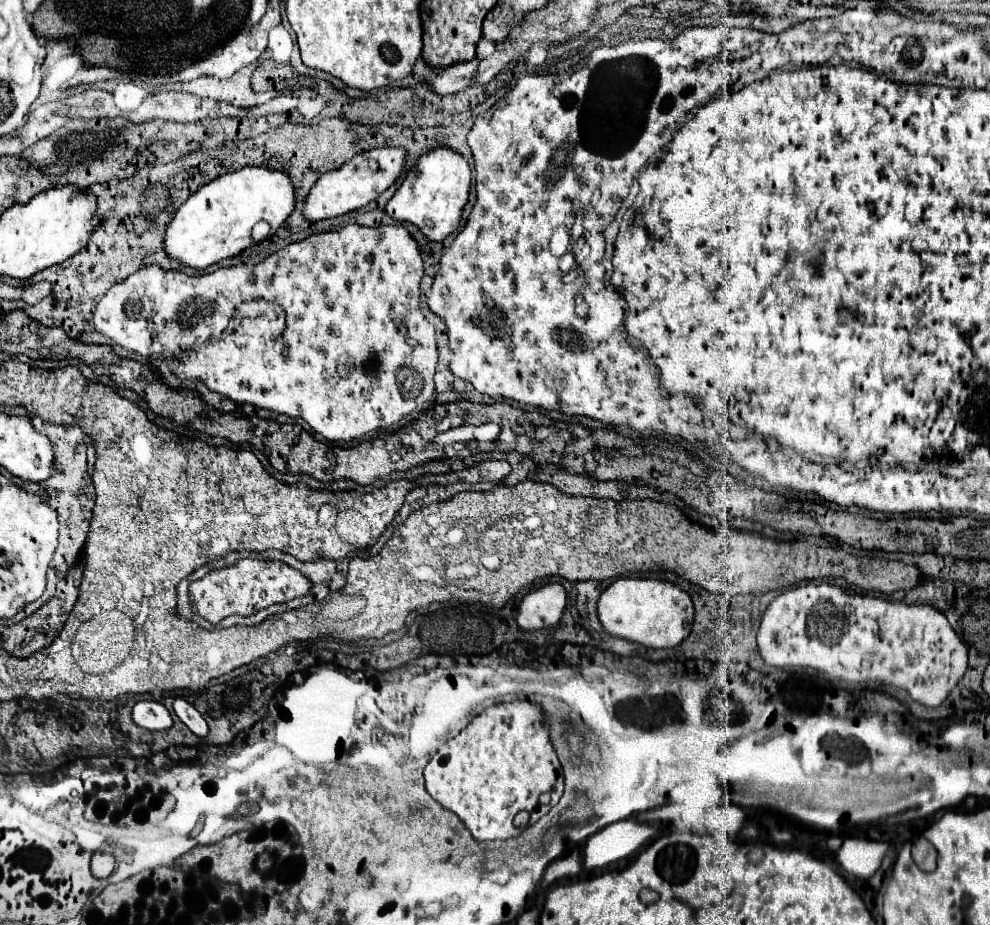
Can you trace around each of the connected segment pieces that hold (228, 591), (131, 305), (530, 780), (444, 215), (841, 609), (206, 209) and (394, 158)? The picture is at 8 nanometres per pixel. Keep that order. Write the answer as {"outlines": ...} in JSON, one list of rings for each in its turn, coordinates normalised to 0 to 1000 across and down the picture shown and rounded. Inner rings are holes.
{"outlines":[[[[243,604],[239,611],[223,615],[223,617],[213,617],[209,624],[203,628],[193,630],[191,635],[191,650],[195,661],[205,667],[211,674],[221,674],[223,669],[231,665],[256,665],[272,654],[278,652],[288,652],[298,645],[310,643],[314,637],[314,630],[298,615],[286,611],[286,609],[270,609],[270,606],[258,606],[258,604]]],[[[351,243],[344,250],[332,250],[322,254],[312,254],[306,261],[294,263],[288,269],[272,276],[260,286],[241,286],[219,291],[213,297],[189,297],[181,293],[163,293],[159,286],[142,291],[130,297],[126,304],[112,310],[94,339],[96,358],[112,364],[118,373],[136,382],[144,388],[157,387],[167,390],[169,397],[183,410],[193,414],[205,414],[211,423],[219,425],[225,434],[233,436],[252,436],[256,440],[264,440],[282,449],[290,449],[296,453],[310,455],[322,470],[332,477],[355,477],[365,475],[373,468],[389,466],[399,462],[403,455],[419,446],[425,438],[435,438],[435,429],[439,425],[439,397],[441,397],[441,375],[439,375],[439,356],[427,343],[423,334],[425,319],[425,302],[427,302],[427,280],[421,267],[421,261],[409,245],[367,245],[367,243]],[[256,325],[278,325],[284,330],[282,341],[266,338],[264,343],[252,343],[252,334],[256,334]]],[[[532,758],[492,764],[462,797],[452,801],[452,805],[447,805],[435,818],[429,829],[429,842],[431,857],[452,877],[460,879],[484,911],[522,905],[526,896],[518,892],[520,881],[524,877],[534,877],[536,890],[542,890],[567,864],[571,853],[571,842],[565,834],[565,821],[548,784],[548,769]]],[[[439,159],[421,172],[419,181],[411,187],[409,196],[399,206],[389,228],[399,239],[417,241],[431,258],[447,261],[464,243],[468,224],[474,215],[474,200],[476,185],[472,172],[454,159]]],[[[817,630],[789,641],[771,663],[765,697],[769,710],[779,721],[817,721],[852,736],[856,743],[880,738],[912,745],[936,766],[951,764],[977,725],[977,699],[946,658],[938,654],[914,654],[910,650],[900,652],[882,643],[864,643],[837,630]],[[849,671],[856,671],[856,682],[847,691]]],[[[247,181],[239,187],[229,187],[197,206],[177,230],[167,250],[167,271],[173,282],[195,291],[209,291],[229,278],[237,278],[252,265],[254,248],[262,239],[274,243],[278,252],[296,228],[296,200],[290,187],[270,181]]],[[[387,159],[387,161],[375,161],[369,165],[363,165],[355,174],[351,174],[344,183],[328,187],[328,191],[324,191],[320,200],[316,200],[316,204],[308,213],[304,230],[312,239],[324,239],[324,237],[334,237],[334,235],[342,235],[353,228],[365,226],[373,217],[381,215],[403,191],[407,178],[409,178],[407,161]]]]}

